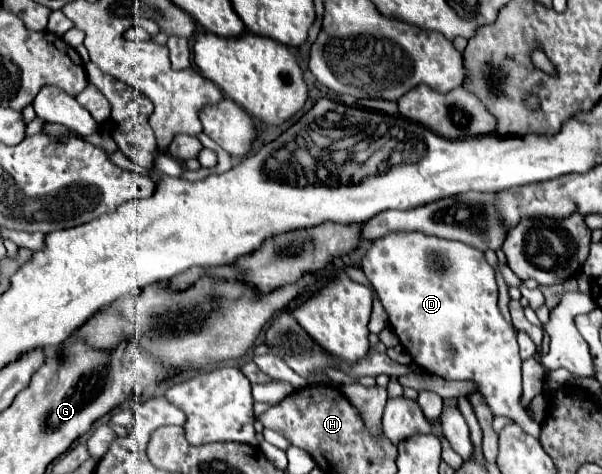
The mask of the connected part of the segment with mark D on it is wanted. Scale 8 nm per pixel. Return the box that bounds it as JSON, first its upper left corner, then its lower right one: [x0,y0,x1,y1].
[363,233,541,439]

